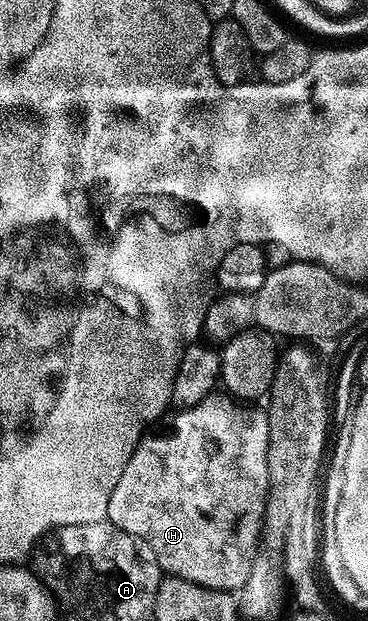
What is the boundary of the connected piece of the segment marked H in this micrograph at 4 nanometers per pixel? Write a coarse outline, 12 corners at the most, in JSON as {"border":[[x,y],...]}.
{"border":[[216,391],[143,434],[107,520],[237,591],[267,430]]}

